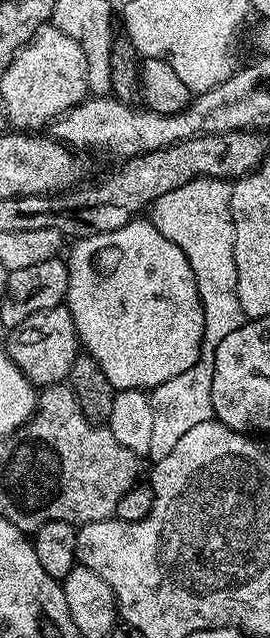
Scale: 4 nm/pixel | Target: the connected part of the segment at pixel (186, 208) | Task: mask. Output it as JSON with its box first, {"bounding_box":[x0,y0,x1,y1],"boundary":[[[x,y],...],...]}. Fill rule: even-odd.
{"bounding_box":[149,177,245,351],"boundary":[[[198,177],[195,181],[185,183],[165,195],[161,195],[149,207],[149,220],[189,259],[189,267],[193,267],[193,275],[197,279],[197,291],[201,295],[203,314],[205,315],[205,335],[203,336],[203,348],[214,351],[217,343],[229,335],[229,331],[237,331],[245,320],[241,311],[241,303],[237,299],[237,263],[233,259],[233,239],[235,228],[233,227],[233,215],[231,214],[231,186],[227,179],[213,177]]]}

